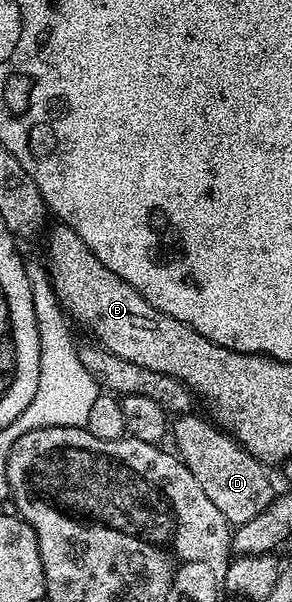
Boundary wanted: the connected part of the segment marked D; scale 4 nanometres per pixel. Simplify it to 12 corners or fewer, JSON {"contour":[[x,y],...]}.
{"contour":[[176,416],[172,446],[231,525],[275,496],[266,464],[208,418]]}

